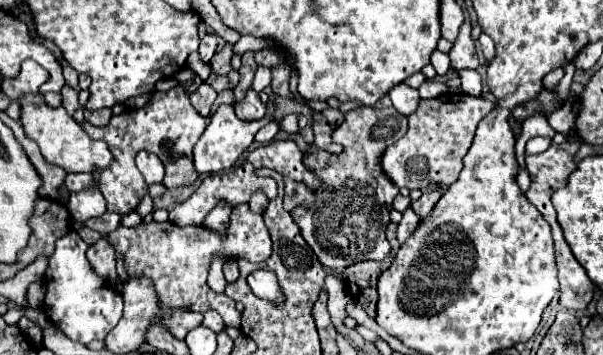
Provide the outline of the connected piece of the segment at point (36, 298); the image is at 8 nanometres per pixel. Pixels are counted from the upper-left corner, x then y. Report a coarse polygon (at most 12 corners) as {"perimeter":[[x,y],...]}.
{"perimeter":[[33,282],[29,286],[31,308],[39,308],[45,298],[45,284]]}

